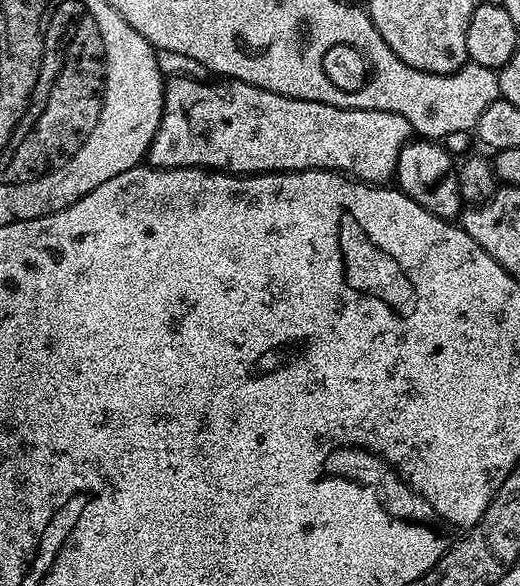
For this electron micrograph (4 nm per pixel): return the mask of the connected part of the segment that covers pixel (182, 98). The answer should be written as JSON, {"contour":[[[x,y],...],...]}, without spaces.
{"contour":[[[171,76],[163,88],[161,124],[147,150],[146,161],[157,170],[198,166],[212,172],[240,176],[274,174],[285,170],[336,170],[348,178],[368,184],[392,181],[401,148],[412,141],[413,131],[405,116],[376,110],[346,110],[309,100],[286,98],[244,82],[218,86],[210,80]]]}

